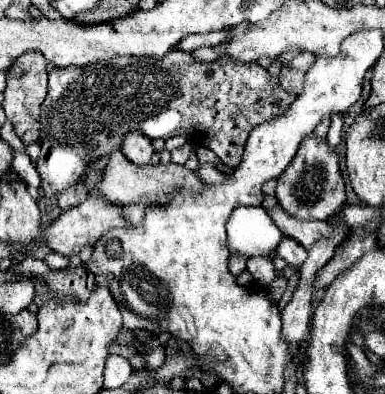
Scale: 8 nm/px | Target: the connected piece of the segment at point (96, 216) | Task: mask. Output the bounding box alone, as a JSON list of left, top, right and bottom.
[44,192,128,258]

